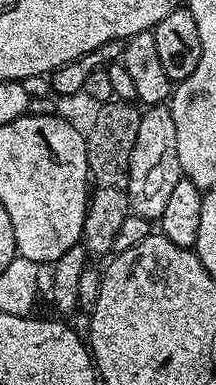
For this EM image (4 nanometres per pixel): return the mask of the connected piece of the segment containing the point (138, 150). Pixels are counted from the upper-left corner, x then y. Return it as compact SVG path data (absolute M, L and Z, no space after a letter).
M145 107L140 114L138 138L134 138L134 150L130 150L128 206L131 215L141 216L150 222L159 221L162 210L166 207L166 201L181 178L178 162L178 130L174 130L171 107Z

